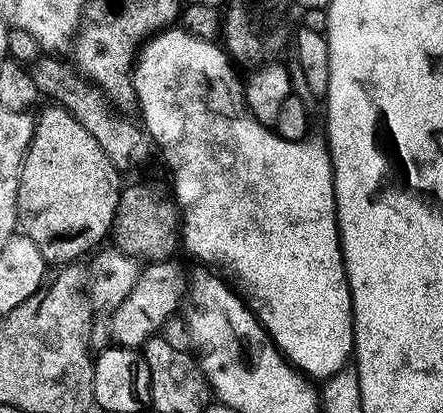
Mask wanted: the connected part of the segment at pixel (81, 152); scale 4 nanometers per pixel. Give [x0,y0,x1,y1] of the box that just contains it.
[17,106,121,266]

